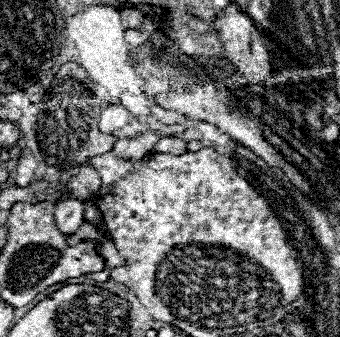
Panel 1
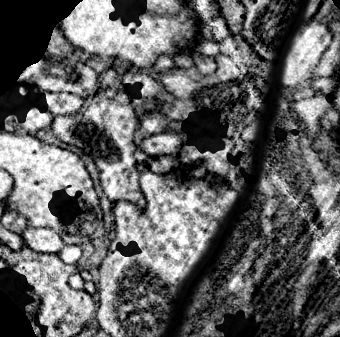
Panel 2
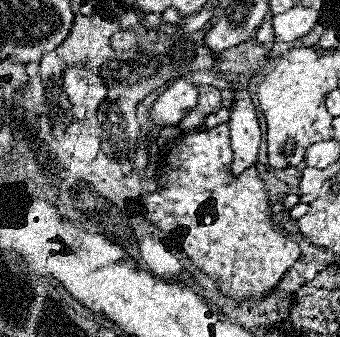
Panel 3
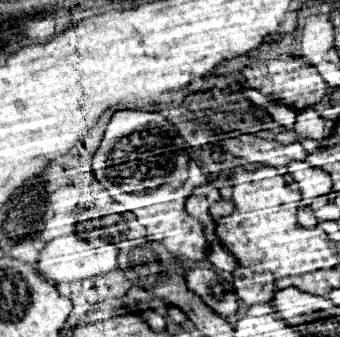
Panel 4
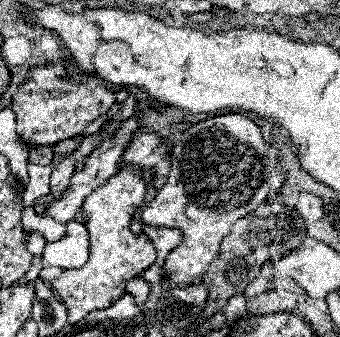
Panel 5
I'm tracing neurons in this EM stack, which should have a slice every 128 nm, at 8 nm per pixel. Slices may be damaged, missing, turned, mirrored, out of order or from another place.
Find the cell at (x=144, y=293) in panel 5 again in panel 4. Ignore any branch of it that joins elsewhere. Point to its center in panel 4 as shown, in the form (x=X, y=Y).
(x=251, y=290)

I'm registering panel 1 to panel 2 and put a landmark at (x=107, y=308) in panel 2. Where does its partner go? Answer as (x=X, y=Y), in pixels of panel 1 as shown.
(x=199, y=325)

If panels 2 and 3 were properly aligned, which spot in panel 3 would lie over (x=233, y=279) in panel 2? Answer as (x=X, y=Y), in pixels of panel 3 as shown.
(x=133, y=278)

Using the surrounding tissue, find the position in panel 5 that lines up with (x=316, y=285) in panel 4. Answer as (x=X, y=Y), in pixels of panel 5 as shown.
(x=64, y=323)

